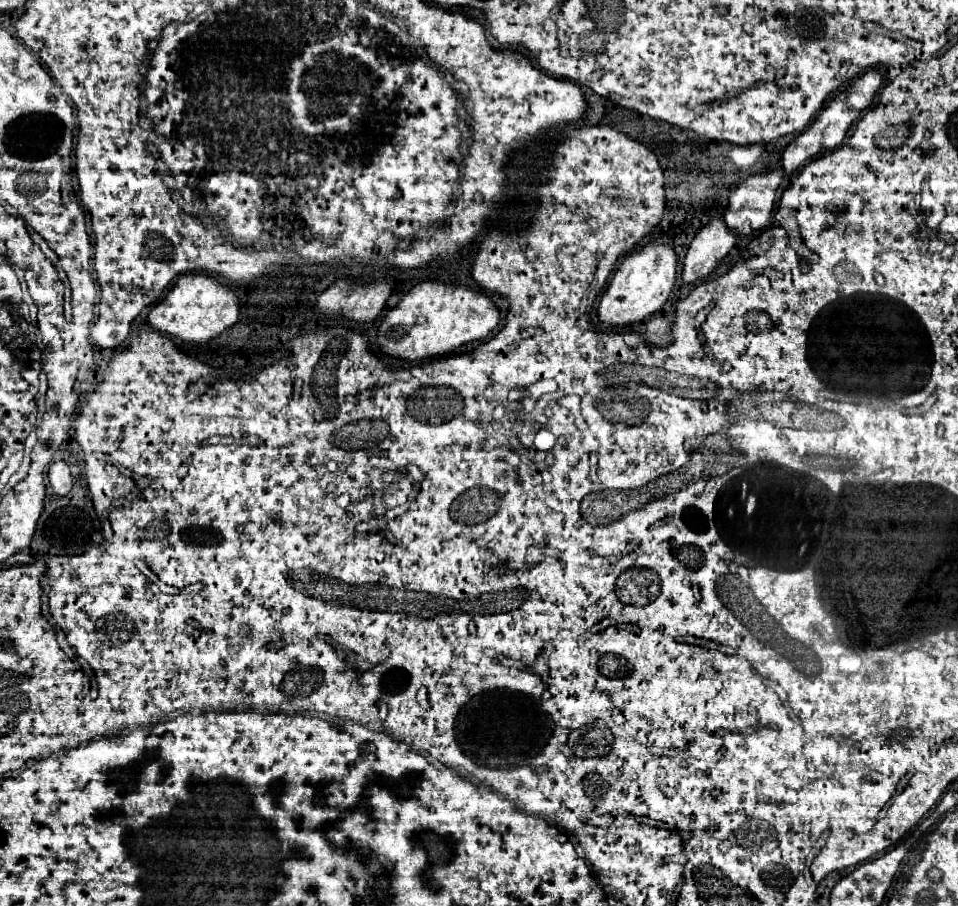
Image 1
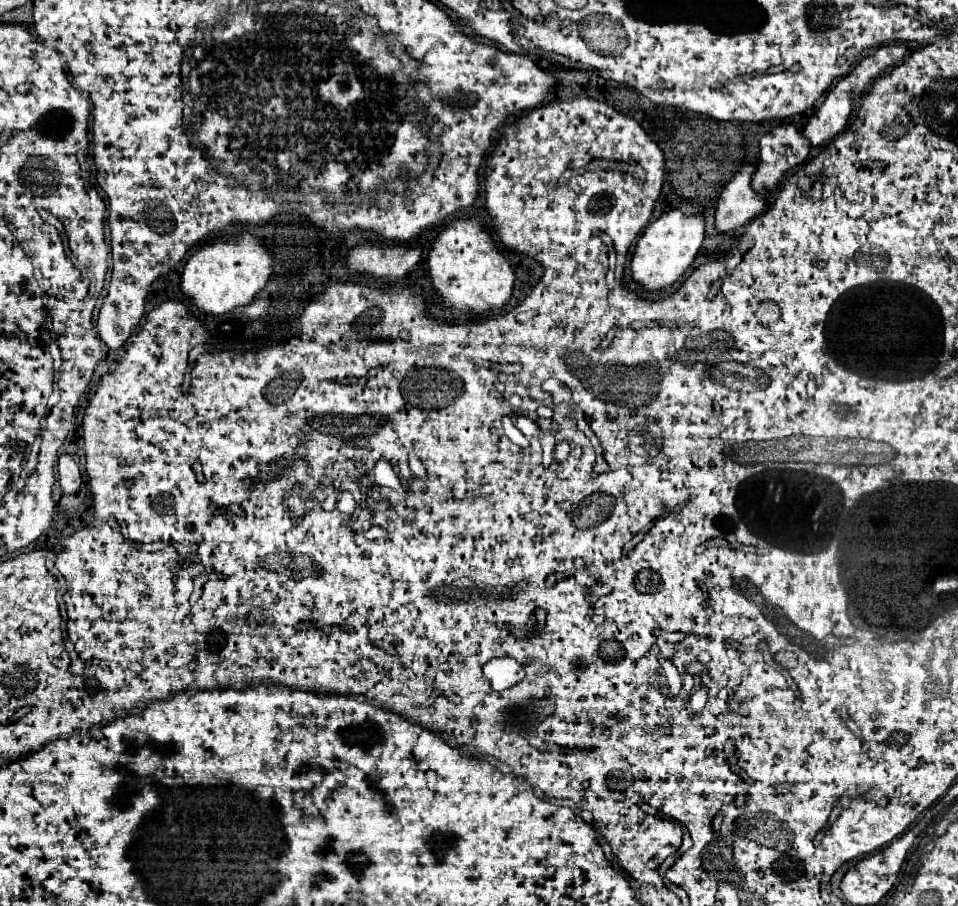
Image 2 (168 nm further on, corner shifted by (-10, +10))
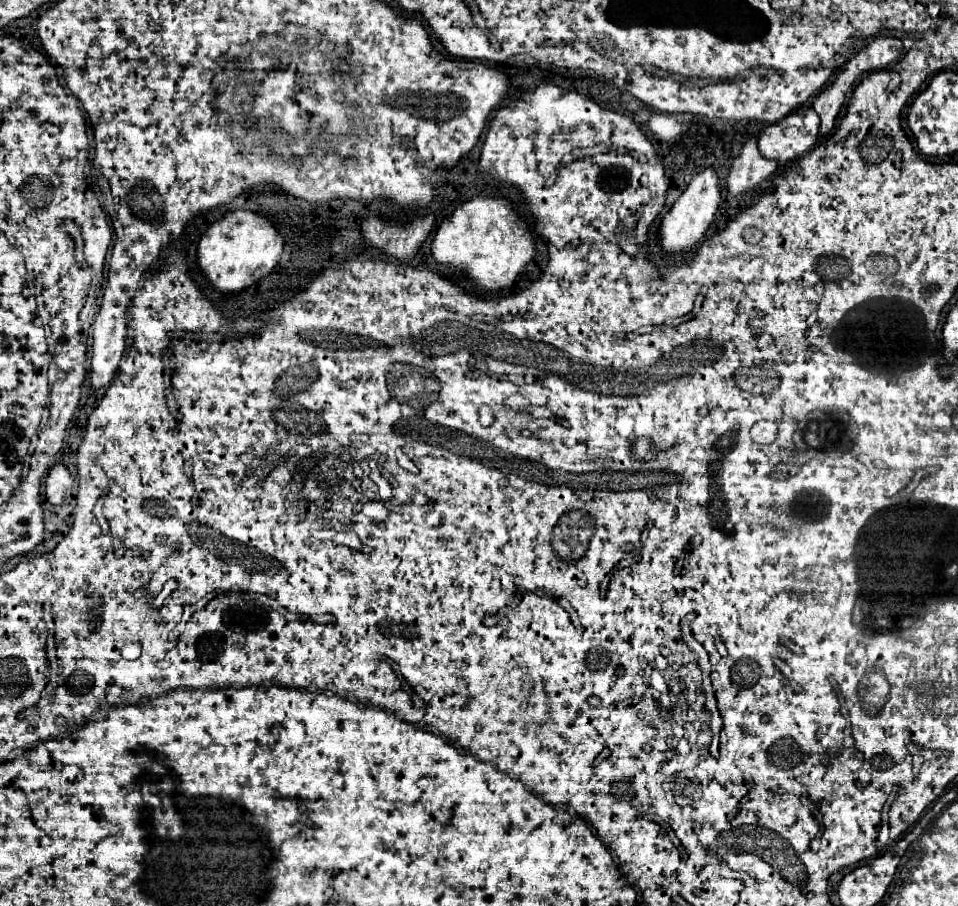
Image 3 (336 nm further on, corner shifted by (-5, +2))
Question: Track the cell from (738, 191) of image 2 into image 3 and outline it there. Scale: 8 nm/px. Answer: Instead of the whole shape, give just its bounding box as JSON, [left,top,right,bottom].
[727,135,779,199]

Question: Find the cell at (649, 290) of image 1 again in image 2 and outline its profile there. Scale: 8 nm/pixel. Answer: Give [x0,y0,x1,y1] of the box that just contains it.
[630,205,704,291]

